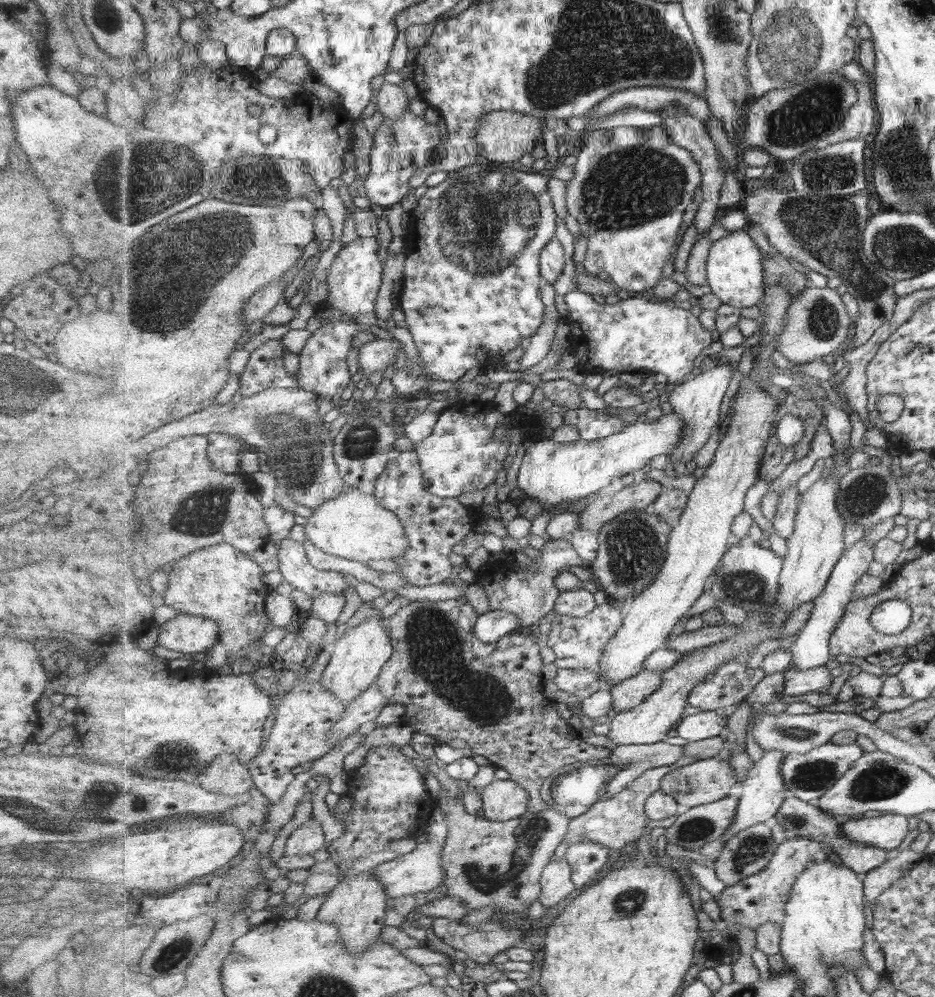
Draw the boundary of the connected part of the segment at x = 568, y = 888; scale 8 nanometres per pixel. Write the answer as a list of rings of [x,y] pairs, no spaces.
[[[553,855],[548,868],[541,877],[542,893],[540,903],[543,907],[555,907],[561,900],[565,900],[571,892],[576,892],[572,881],[573,867],[567,857]]]

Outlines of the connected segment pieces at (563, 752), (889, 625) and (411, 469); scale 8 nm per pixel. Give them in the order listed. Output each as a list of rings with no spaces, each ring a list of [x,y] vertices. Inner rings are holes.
[[[465,598],[403,602],[389,618],[394,651],[376,684],[387,698],[387,704],[401,703],[407,707],[400,724],[411,726],[417,734],[435,736],[438,744],[464,740],[472,754],[480,754],[495,767],[505,769],[511,780],[521,783],[529,791],[528,812],[551,809],[551,801],[545,802],[541,796],[548,778],[578,769],[585,762],[595,764],[597,760],[609,758],[614,750],[587,744],[581,740],[580,732],[553,710],[555,702],[545,696],[545,680],[541,677],[543,660],[539,652],[542,644],[537,644],[535,636],[515,632],[499,642],[483,643],[473,632],[479,616]]]
[[[885,601],[876,606],[872,616],[873,626],[889,636],[901,634],[909,628],[914,610],[905,601]]]
[[[415,450],[403,452],[396,460],[391,461],[375,487],[374,496],[380,506],[397,514],[407,530],[409,547],[401,557],[394,558],[400,567],[399,575],[409,586],[419,587],[440,584],[453,577],[449,554],[453,552],[453,546],[480,523],[478,510],[461,504],[457,498],[440,498],[432,494],[424,483],[420,456]]]

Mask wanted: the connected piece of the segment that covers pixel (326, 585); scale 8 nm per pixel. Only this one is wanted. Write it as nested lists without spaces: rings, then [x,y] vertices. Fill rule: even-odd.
[[[291,536],[283,538],[283,542],[276,546],[278,571],[284,580],[294,589],[304,592],[313,600],[325,592],[329,594],[345,594],[351,587],[345,578],[346,574],[331,572],[331,570],[317,570],[303,544],[293,540]]]

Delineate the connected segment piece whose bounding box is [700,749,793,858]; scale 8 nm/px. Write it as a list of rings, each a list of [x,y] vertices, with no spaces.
[[[771,749],[766,750],[765,755],[763,755],[759,761],[755,761],[753,768],[749,770],[749,777],[742,783],[743,791],[739,799],[737,816],[735,816],[733,826],[729,828],[729,832],[727,832],[723,838],[705,844],[705,846],[700,849],[701,854],[707,855],[710,858],[712,856],[716,857],[724,848],[725,843],[739,833],[739,831],[755,826],[756,824],[767,822],[767,820],[771,820],[771,818],[781,810],[785,798],[789,798],[789,796],[793,795],[791,791],[787,789],[787,783],[785,783],[783,773],[781,773],[781,766],[783,766],[783,760],[785,760],[783,756],[786,756],[785,751],[781,751],[781,749]]]

